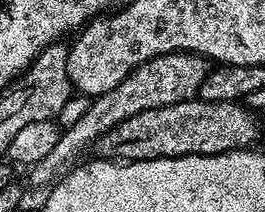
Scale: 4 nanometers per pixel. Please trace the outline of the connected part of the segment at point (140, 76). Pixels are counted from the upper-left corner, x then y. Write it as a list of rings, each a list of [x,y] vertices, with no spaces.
[[[167,53],[142,63],[129,77],[122,79],[122,83],[118,83],[114,91],[106,91],[101,97],[91,98],[89,105],[92,106],[89,109],[87,106],[81,112],[78,123],[61,132],[58,143],[54,143],[54,151],[50,151],[46,159],[31,166],[33,183],[44,185],[43,187],[51,186],[81,160],[79,157],[83,155],[87,145],[88,148],[95,146],[100,137],[106,135],[106,131],[130,119],[132,115],[138,115],[138,111],[170,107],[170,103],[193,100],[199,94],[200,87],[209,71],[209,62],[196,53]]]

